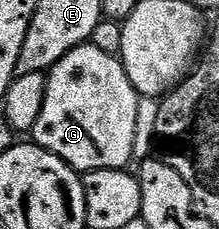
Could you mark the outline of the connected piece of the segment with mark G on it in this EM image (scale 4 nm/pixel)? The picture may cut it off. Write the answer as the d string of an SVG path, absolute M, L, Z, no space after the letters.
M92 45L72 49L55 67L51 67L46 75L44 109L40 109L40 118L36 120L32 132L33 142L48 153L60 157L79 173L100 169L120 171L129 168L129 163L134 159L136 109L139 98L132 81L128 81L128 73L119 56L103 53L101 49Z

